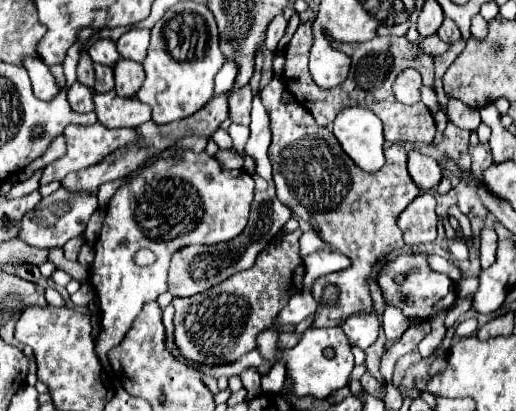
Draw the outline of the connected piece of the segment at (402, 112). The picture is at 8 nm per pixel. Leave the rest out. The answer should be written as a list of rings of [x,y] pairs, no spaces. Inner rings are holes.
[[[313,20],[309,22],[303,22],[297,32],[293,34],[291,42],[287,44],[287,50],[285,50],[285,68],[283,68],[283,84],[285,88],[293,94],[293,98],[303,104],[317,120],[319,126],[329,126],[335,116],[343,110],[343,108],[349,108],[349,106],[361,106],[361,108],[371,108],[371,112],[375,112],[381,122],[383,122],[383,128],[385,128],[385,140],[389,142],[425,142],[425,144],[431,144],[435,140],[435,120],[431,116],[431,112],[427,110],[425,104],[413,104],[413,106],[405,106],[401,102],[395,100],[393,96],[393,90],[391,90],[391,84],[393,84],[393,78],[397,78],[397,74],[401,74],[405,68],[415,68],[419,70],[421,78],[423,78],[423,84],[431,86],[433,84],[433,58],[425,52],[421,52],[417,48],[417,44],[411,44],[407,38],[397,38],[397,36],[383,36],[383,38],[373,38],[373,40],[367,40],[367,42],[355,42],[355,44],[343,44],[343,42],[335,42],[333,46],[341,52],[345,52],[349,58],[351,58],[351,72],[349,76],[345,78],[345,82],[341,82],[339,86],[331,88],[331,90],[325,90],[325,88],[319,88],[315,84],[315,80],[311,78],[311,72],[309,72],[309,50],[311,50],[311,40],[313,40],[313,32],[311,32],[311,24]]]

